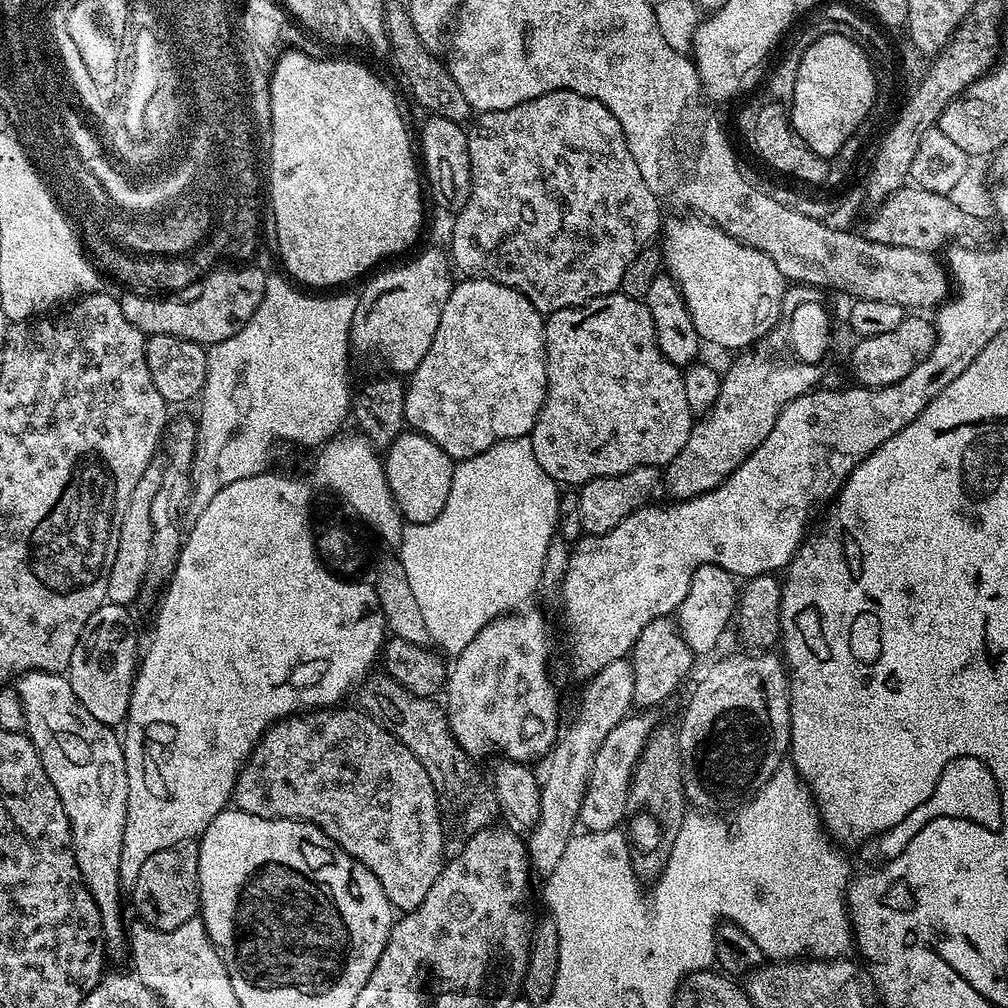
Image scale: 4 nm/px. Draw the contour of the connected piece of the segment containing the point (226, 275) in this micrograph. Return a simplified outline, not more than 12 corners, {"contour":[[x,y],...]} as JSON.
{"contour":[[217,267],[193,300],[121,295],[126,322],[220,344],[250,322],[266,272]]}

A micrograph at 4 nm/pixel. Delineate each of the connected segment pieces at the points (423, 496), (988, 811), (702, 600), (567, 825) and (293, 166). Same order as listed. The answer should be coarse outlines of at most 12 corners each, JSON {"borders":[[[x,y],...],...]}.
{"borders":[[[405,430],[383,457],[392,504],[409,524],[434,522],[454,461]],[[954,758],[934,794],[882,843],[899,850],[932,820],[997,829],[1006,818],[994,774]],[[717,564],[694,570],[674,613],[697,657],[731,625],[738,580]],[[627,659],[585,684],[557,735],[526,836],[533,869],[558,866],[606,734],[633,707]],[[364,64],[271,73],[283,271],[344,286],[420,236],[422,172]]]}

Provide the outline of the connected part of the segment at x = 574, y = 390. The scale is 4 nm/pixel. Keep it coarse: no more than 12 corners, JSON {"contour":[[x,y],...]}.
{"contour":[[622,291],[547,313],[557,485],[666,466],[694,417]]}

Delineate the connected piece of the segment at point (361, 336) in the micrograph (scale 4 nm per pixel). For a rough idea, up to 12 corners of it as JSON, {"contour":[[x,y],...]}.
{"contour":[[432,248],[359,293],[351,351],[411,374],[453,290]]}

